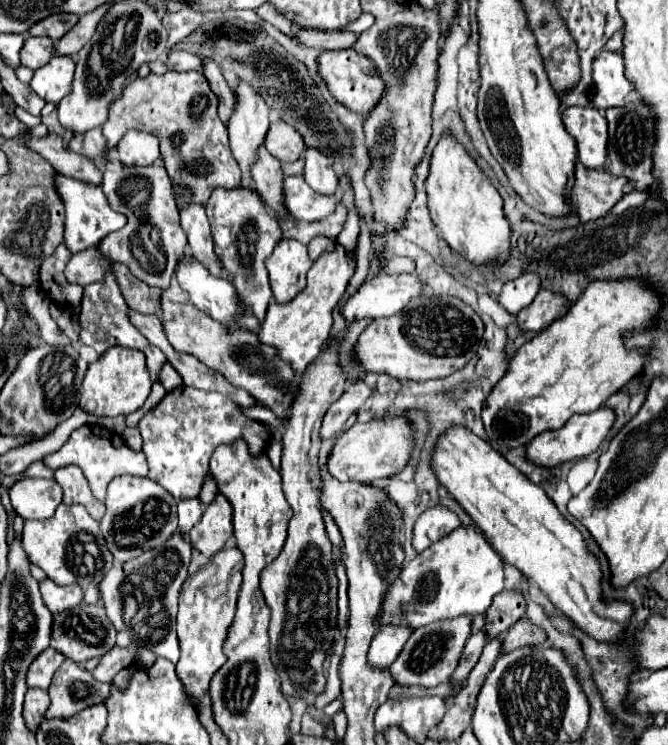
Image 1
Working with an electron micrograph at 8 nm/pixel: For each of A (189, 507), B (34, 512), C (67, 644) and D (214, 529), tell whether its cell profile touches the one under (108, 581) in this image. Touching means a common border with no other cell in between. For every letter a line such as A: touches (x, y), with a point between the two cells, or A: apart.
A: touches (181, 534)
B: apart
C: touches (108, 617)
D: touches (190, 544)

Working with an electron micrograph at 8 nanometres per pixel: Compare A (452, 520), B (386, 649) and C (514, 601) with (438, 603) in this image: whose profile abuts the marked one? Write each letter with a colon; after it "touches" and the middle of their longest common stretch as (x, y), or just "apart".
A: touches (440, 538)
B: touches (395, 625)
C: touches (492, 601)

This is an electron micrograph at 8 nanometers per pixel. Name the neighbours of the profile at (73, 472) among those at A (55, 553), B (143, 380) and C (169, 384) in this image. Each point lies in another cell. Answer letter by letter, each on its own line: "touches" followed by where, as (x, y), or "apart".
A: touches (85, 507)
B: apart
C: apart

